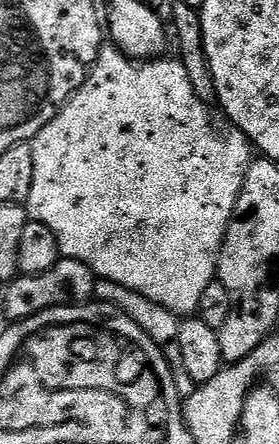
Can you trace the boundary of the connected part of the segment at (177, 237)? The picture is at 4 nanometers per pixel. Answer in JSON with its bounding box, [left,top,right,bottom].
[26,46,253,318]

